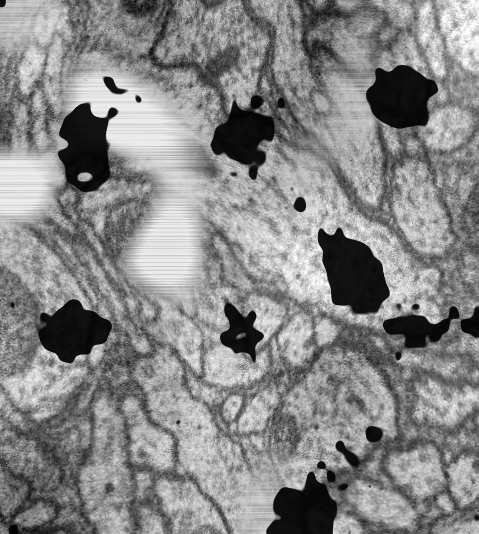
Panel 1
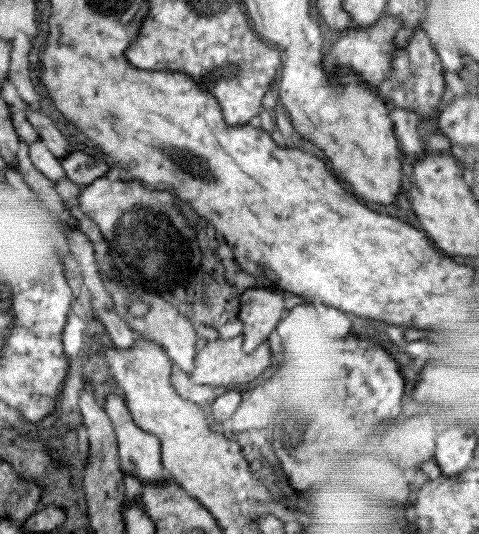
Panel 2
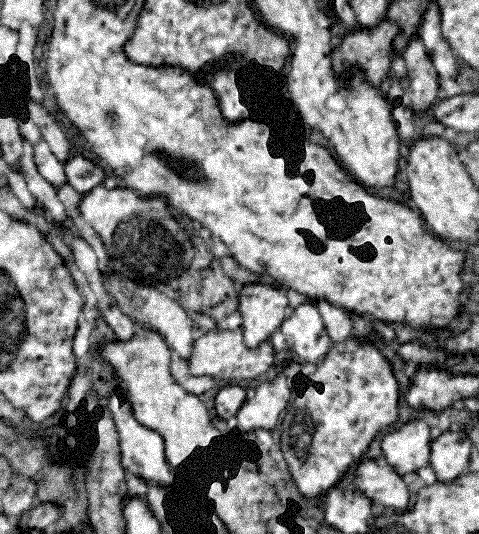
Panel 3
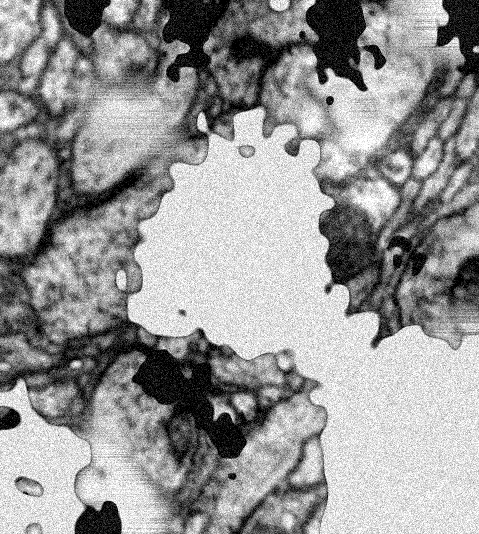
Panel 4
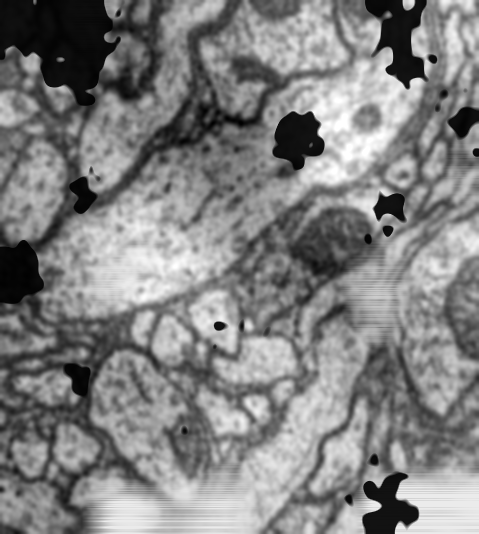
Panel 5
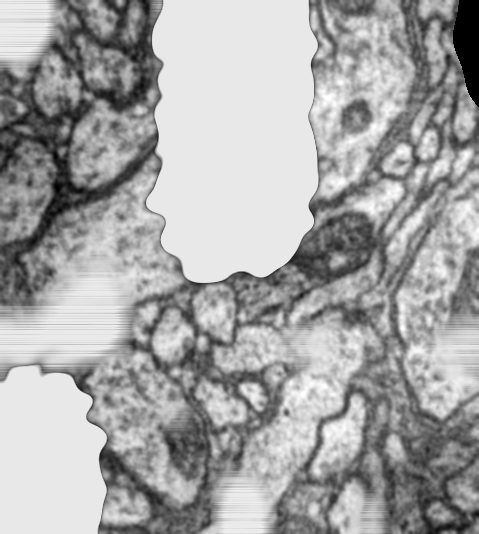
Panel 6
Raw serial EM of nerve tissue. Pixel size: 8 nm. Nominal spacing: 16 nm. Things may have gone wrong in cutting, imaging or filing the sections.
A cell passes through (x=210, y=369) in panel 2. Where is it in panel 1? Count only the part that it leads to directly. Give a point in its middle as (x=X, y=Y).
(x=226, y=366)

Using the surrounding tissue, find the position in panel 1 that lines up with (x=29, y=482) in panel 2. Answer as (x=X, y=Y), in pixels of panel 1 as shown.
(x=17, y=479)

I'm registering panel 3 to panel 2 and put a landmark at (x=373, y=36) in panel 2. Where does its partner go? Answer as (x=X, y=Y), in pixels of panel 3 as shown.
(x=375, y=36)

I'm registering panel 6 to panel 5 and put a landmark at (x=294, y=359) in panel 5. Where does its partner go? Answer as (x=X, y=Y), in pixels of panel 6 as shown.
(x=283, y=346)

